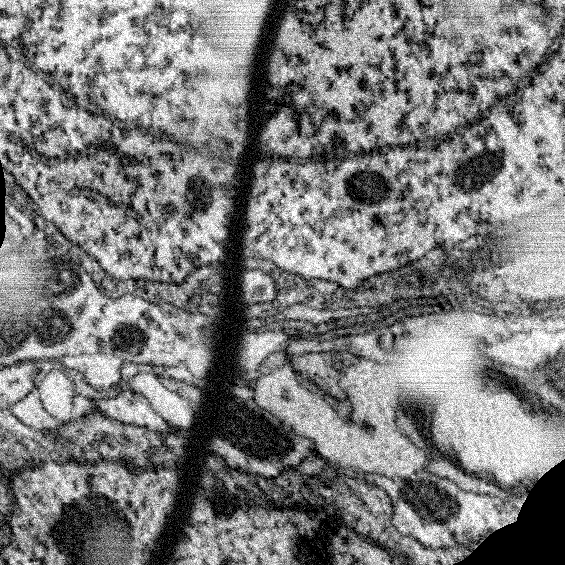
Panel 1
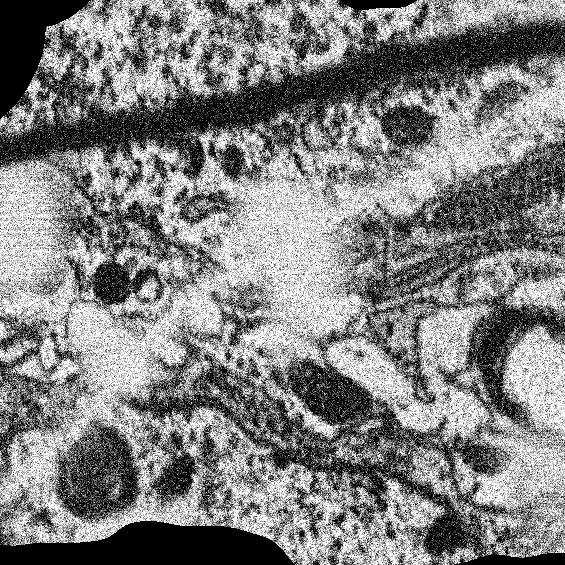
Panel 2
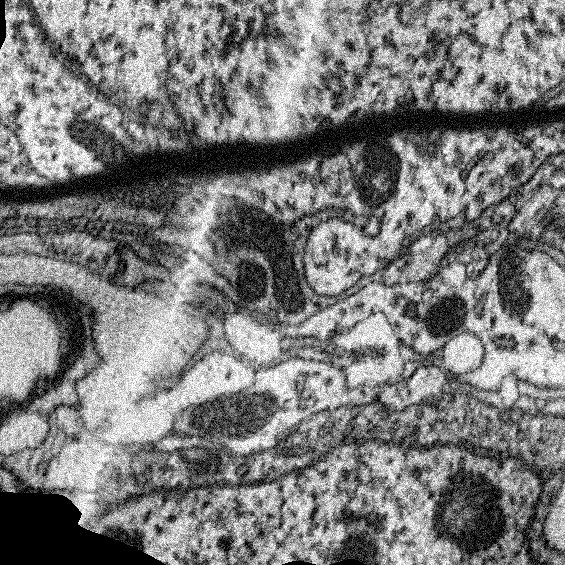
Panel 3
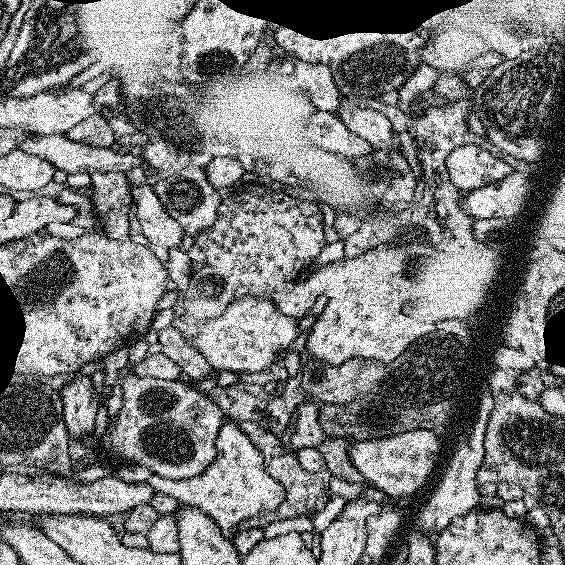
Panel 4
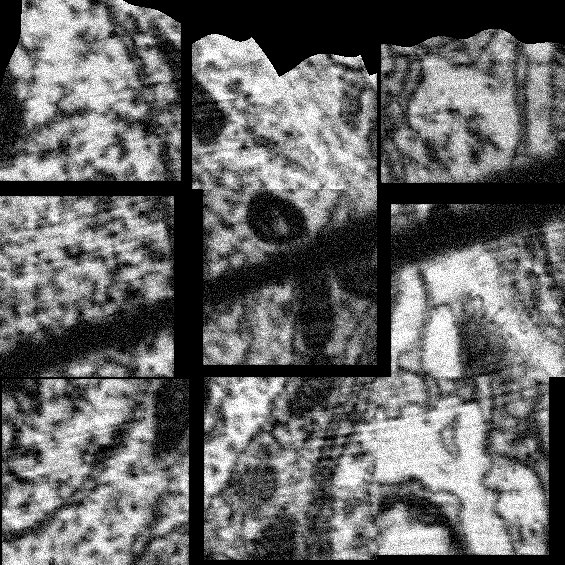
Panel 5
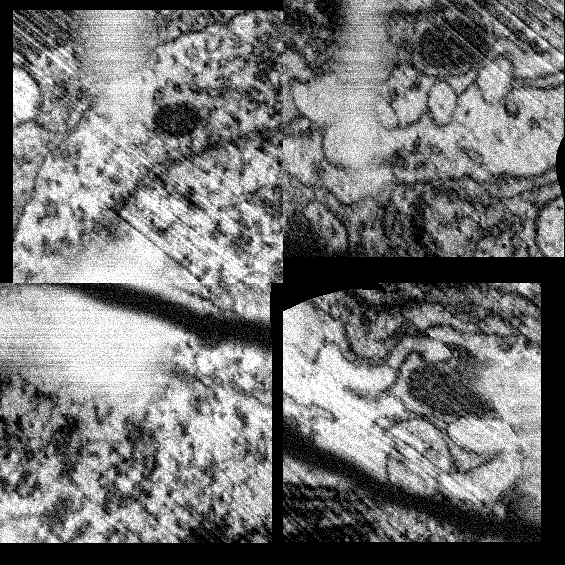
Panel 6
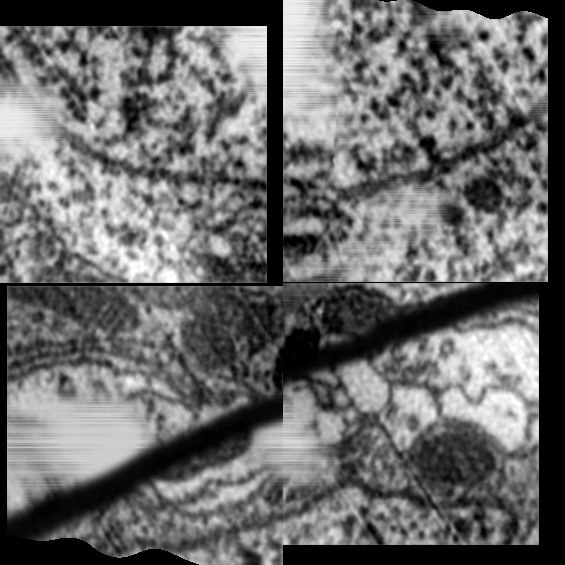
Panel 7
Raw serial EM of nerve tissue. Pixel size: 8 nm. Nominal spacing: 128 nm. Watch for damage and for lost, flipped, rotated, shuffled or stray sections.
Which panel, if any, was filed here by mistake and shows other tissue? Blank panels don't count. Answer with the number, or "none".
4

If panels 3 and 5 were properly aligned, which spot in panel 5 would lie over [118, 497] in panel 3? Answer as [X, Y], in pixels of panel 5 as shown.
[524, 438]

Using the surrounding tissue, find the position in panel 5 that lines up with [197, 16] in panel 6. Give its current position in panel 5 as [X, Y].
[295, 387]

